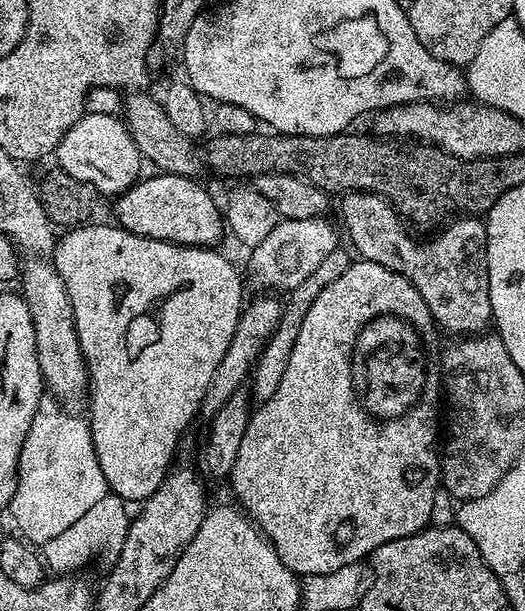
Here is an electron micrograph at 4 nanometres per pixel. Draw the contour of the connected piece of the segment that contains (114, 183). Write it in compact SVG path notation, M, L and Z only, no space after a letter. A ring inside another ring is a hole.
M84 113L82 118L65 132L59 149L53 155L57 160L58 169L69 172L73 180L81 180L93 184L93 188L99 191L100 195L118 196L123 191L130 189L141 178L139 169L145 166L137 144L131 139L130 132L126 125L116 116L101 116L100 114ZM123 166L123 175L120 178L110 178L107 169L115 170Z

